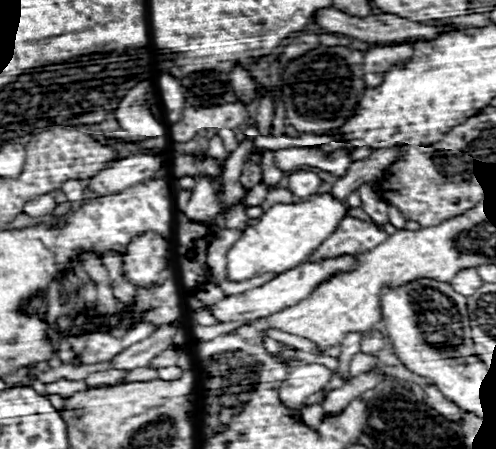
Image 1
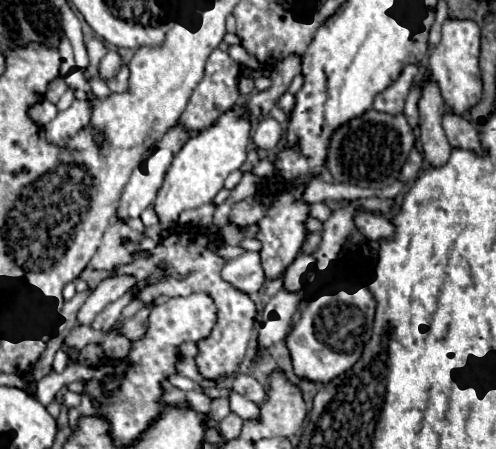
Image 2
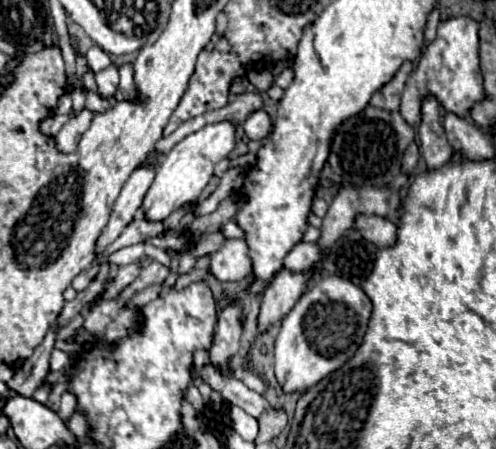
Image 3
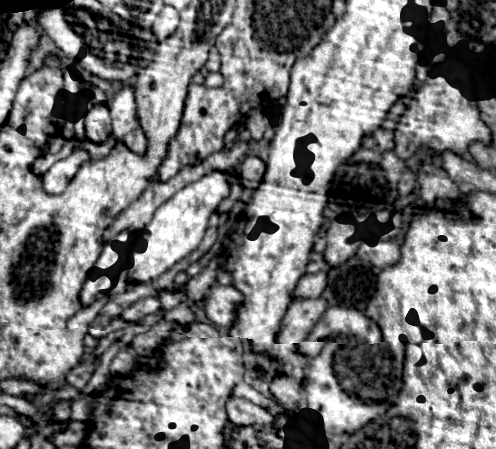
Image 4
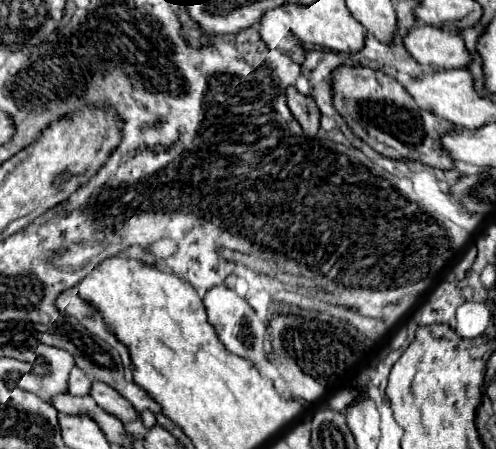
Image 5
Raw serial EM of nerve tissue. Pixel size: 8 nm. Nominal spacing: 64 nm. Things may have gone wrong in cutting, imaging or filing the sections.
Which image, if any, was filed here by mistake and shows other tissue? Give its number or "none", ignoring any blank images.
5

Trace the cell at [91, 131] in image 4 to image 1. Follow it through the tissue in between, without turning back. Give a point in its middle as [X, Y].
[370, 343]

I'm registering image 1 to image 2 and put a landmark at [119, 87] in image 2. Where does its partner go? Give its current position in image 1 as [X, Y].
[344, 335]

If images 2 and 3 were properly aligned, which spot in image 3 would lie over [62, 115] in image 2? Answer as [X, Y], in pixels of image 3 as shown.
[69, 123]

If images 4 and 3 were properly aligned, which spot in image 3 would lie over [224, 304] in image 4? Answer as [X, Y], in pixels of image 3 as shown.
[223, 257]

